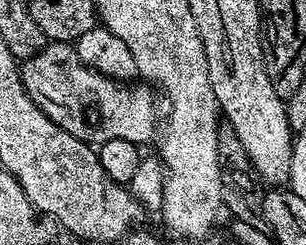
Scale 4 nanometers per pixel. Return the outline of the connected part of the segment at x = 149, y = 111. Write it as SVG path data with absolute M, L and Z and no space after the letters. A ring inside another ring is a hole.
M64 41L49 43L38 54L24 58L20 70L27 95L31 95L36 105L56 125L63 127L63 131L75 135L75 139L86 141L94 147L107 143L107 139L127 139L139 147L145 147L158 132L159 113L157 117L154 90L145 83L128 85L104 77L81 62L72 44Z

